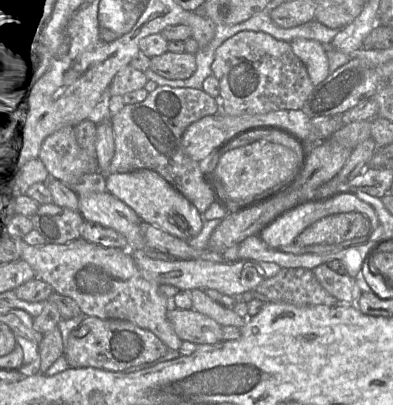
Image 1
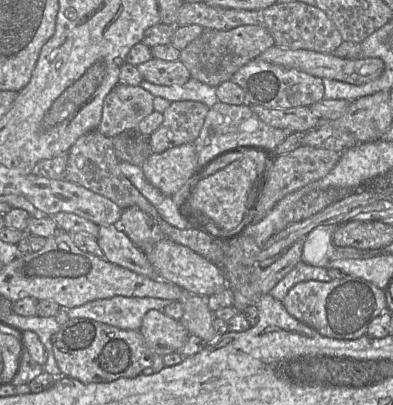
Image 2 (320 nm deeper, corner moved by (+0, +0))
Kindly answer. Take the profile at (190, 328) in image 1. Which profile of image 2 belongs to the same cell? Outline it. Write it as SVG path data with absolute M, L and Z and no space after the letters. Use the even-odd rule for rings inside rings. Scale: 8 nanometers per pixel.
M149 310L142 320L139 332L155 355L165 356L180 352L190 335L183 324L162 310Z

